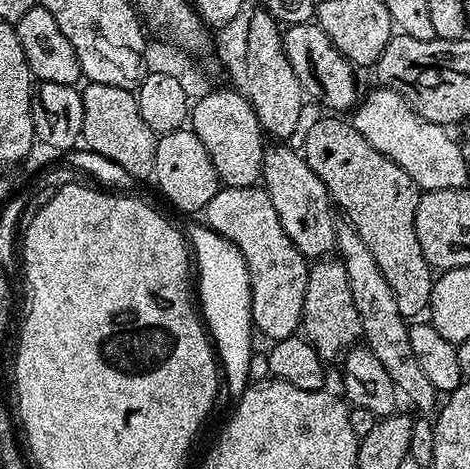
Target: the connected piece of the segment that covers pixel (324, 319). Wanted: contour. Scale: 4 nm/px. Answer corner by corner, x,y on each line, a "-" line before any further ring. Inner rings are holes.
333,256
318,258
310,265
307,276
307,292
303,296
303,312
300,329
309,343
317,349
317,355
326,364
340,359
345,351
358,345
361,338
359,312
351,296
351,284
347,280
344,262

